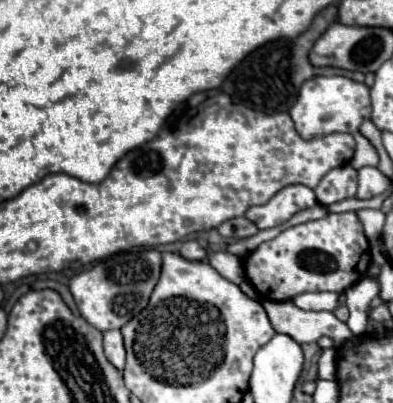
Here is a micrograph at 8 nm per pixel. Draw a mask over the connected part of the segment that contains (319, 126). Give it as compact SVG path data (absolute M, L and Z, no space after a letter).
M314 77L308 79L290 107L290 117L302 139L324 137L336 131L358 131L360 123L370 117L370 93L364 83L354 83L348 77Z

